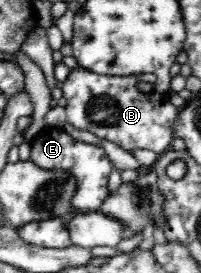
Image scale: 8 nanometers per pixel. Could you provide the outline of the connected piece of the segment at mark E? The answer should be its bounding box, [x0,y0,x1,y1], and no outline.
[31,127,113,217]

